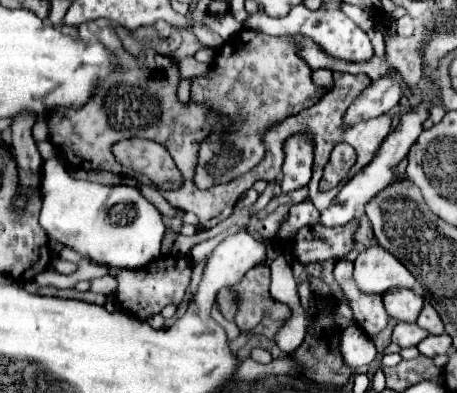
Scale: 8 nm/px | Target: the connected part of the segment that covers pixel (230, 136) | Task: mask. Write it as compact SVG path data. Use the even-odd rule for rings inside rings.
M240 30L232 38L236 40L226 42L218 50L212 70L206 76L192 78L190 102L204 104L212 114L224 116L228 128L236 128L202 140L196 172L196 186L200 190L214 186L214 180L218 180L218 184L228 184L258 166L266 156L262 134L276 122L314 106L324 94L324 90L312 82L312 68L296 56L288 36L274 38L254 30ZM218 156L228 156L228 162Z

